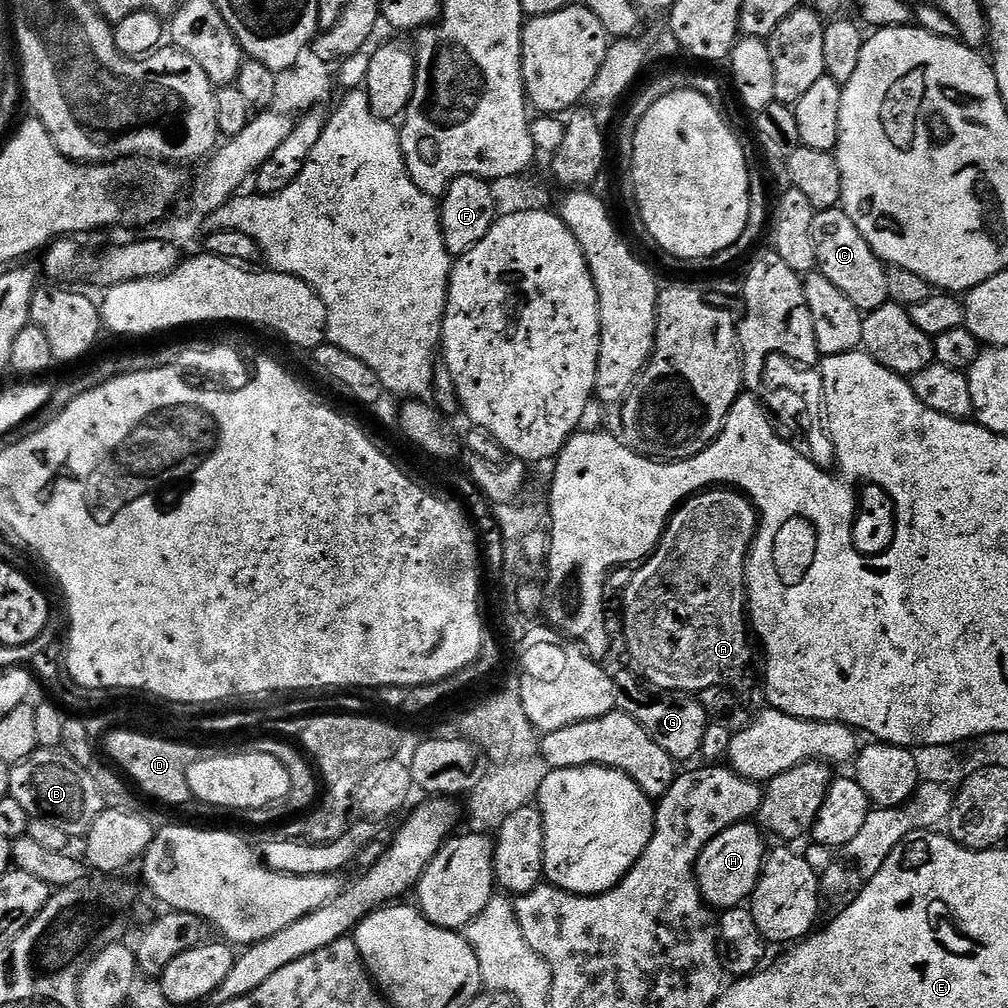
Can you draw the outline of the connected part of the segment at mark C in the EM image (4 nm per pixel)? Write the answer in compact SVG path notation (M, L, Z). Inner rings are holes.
M843 207L819 209L812 233L817 269L823 276L830 278L830 282L834 282L834 286L838 286L838 290L850 298L850 302L854 302L861 314L873 312L878 310L878 306L889 303L890 289L886 283L888 268L878 258L878 254L874 254L870 242L862 238L862 230L854 226L854 218L850 218Z

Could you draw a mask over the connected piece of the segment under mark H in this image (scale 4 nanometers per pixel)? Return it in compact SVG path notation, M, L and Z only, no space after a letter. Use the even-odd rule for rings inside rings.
M745 822L730 826L705 846L696 863L696 881L709 908L739 908L751 897L764 869L764 839L765 833L755 823Z

